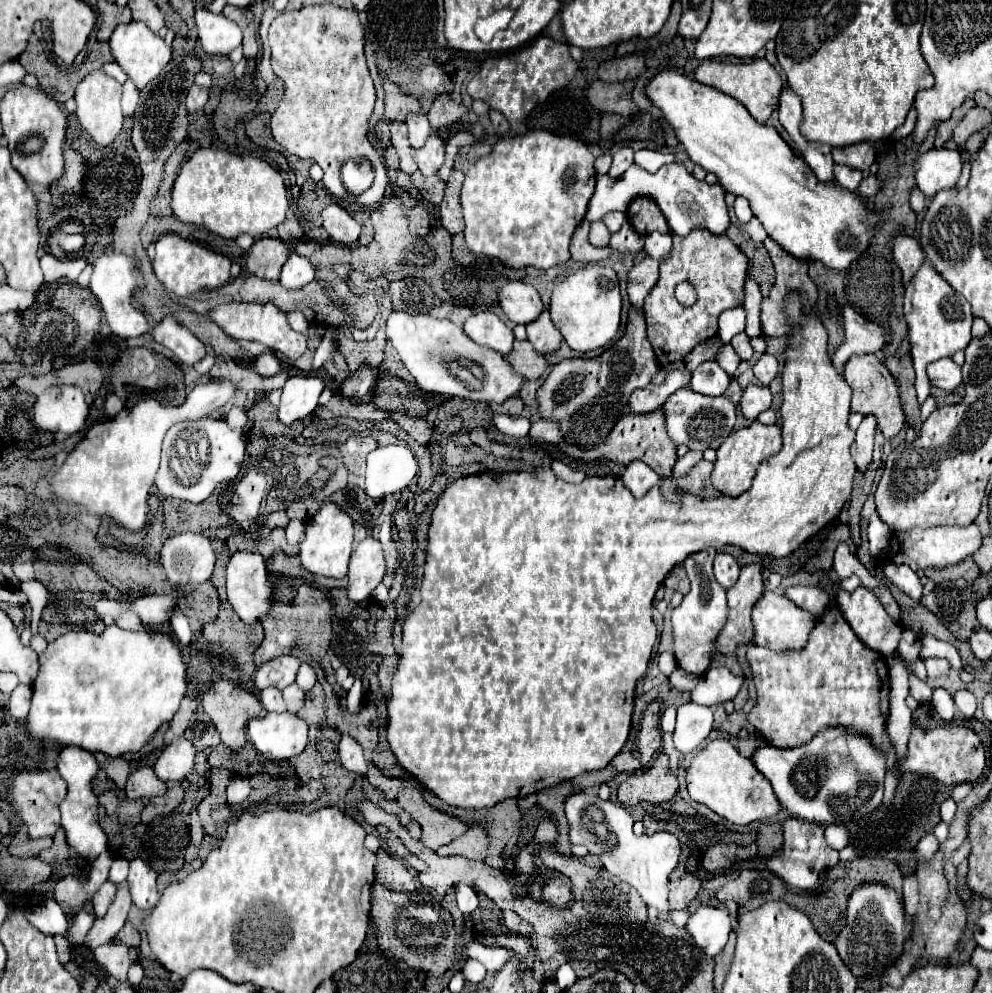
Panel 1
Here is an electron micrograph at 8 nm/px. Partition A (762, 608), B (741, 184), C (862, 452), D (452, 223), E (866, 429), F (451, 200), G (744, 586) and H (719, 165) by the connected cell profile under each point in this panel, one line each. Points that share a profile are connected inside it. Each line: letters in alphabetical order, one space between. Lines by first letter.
A
B H
C E
D F
G

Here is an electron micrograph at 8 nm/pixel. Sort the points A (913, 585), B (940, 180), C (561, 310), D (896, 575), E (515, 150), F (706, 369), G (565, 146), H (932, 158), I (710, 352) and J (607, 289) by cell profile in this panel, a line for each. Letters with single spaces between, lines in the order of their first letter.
A D
B H
C J
E G
F
I

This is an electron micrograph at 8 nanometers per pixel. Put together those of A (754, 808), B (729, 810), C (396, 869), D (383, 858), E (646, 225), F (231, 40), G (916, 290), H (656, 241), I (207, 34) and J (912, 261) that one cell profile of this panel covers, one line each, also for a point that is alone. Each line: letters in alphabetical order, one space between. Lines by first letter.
A B
C D
E
F I
G
H
J

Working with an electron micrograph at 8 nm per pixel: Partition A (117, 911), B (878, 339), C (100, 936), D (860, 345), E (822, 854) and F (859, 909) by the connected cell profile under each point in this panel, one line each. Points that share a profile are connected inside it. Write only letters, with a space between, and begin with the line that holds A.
A C
B D
E
F

